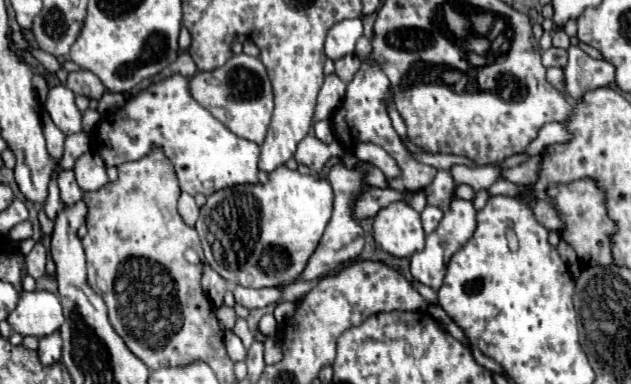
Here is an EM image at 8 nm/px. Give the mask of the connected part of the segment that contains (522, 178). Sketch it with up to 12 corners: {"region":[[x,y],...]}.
{"region":[[540,156],[516,168],[504,170],[500,178],[514,184],[536,182]]}

